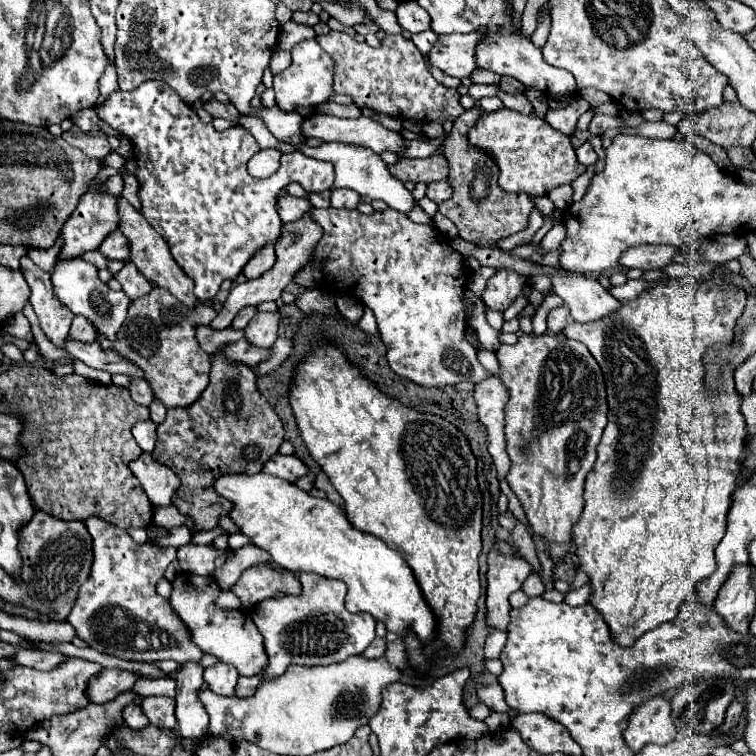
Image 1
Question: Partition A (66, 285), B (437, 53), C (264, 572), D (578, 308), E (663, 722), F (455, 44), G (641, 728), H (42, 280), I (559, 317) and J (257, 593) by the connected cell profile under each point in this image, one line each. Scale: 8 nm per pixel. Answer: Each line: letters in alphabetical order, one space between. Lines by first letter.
A
B F
C J
D
E G
H
I

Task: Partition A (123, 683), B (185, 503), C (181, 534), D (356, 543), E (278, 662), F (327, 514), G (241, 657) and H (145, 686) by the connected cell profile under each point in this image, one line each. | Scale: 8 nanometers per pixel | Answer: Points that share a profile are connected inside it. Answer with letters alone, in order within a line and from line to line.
A
B
C
D F
E
G
H

